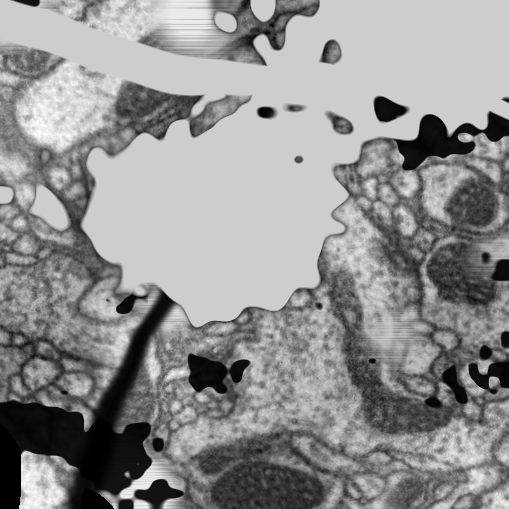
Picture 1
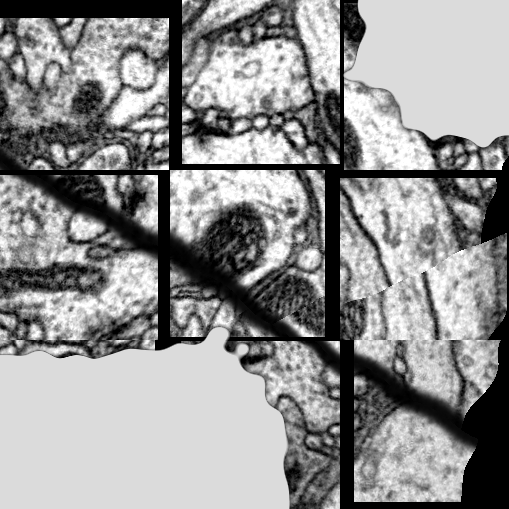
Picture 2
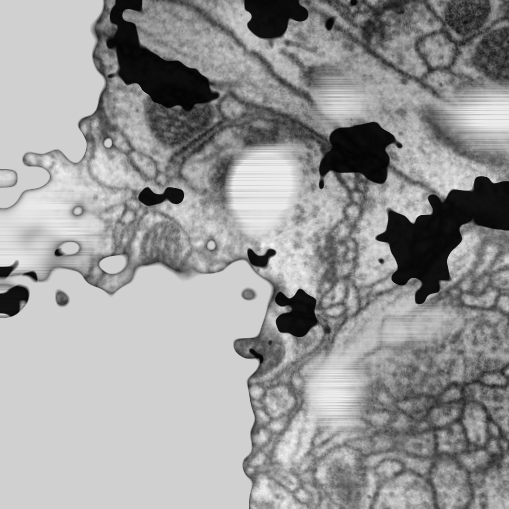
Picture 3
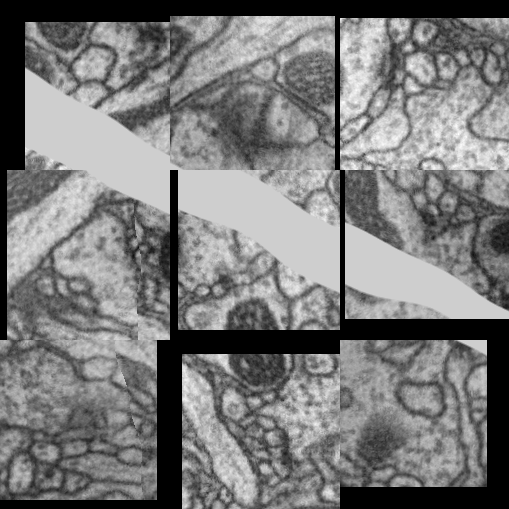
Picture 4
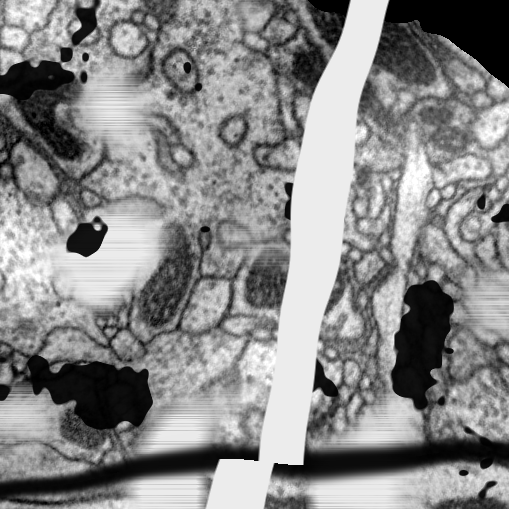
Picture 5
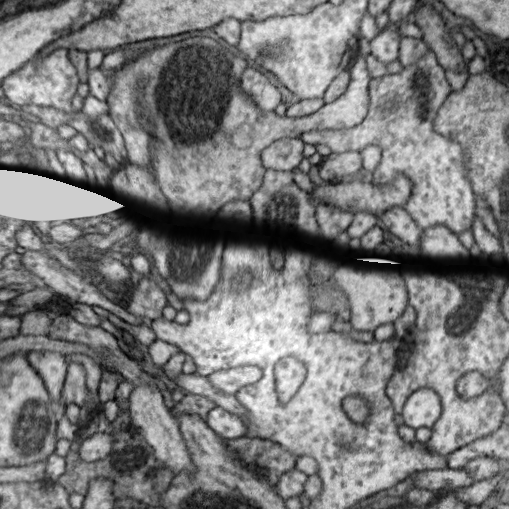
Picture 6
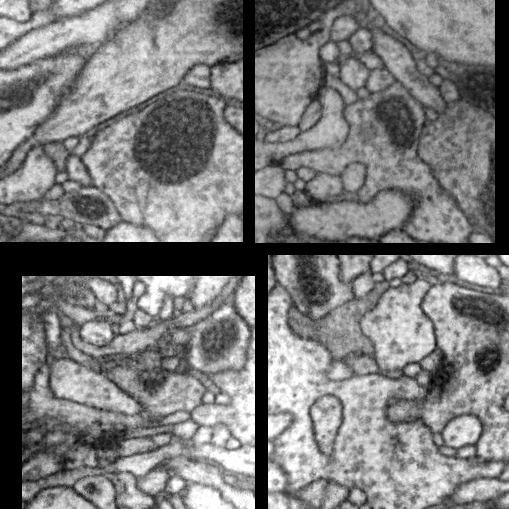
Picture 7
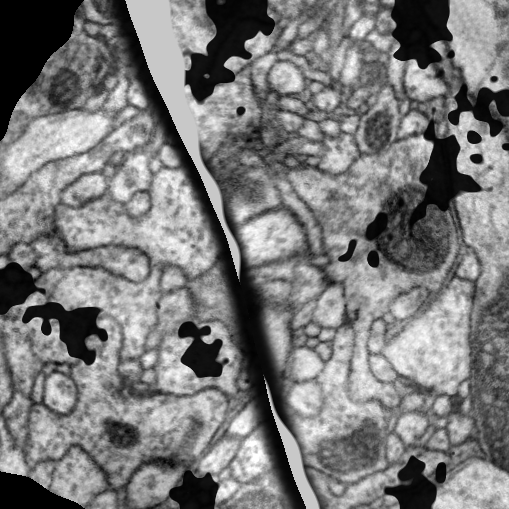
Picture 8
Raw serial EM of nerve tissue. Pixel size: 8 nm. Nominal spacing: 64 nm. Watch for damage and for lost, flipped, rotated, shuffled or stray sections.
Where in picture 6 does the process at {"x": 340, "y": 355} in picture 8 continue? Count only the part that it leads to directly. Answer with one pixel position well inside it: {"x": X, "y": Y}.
{"x": 402, "y": 109}

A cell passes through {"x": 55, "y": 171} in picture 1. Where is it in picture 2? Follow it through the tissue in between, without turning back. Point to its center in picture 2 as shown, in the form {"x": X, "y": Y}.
{"x": 272, "y": 16}

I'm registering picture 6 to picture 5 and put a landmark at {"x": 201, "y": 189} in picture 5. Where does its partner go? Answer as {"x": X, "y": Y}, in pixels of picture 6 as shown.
{"x": 297, "y": 304}

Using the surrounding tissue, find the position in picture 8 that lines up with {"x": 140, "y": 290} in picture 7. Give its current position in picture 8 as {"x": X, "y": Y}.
{"x": 328, "y": 128}

